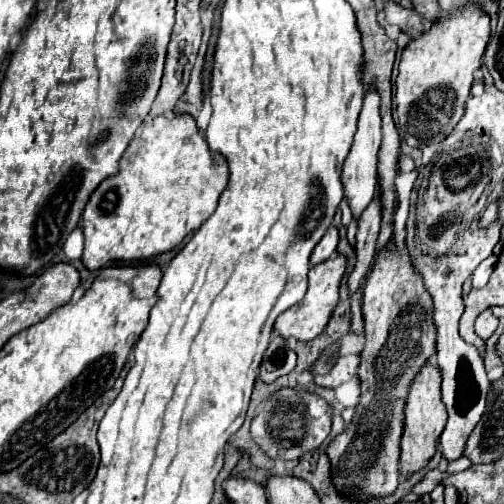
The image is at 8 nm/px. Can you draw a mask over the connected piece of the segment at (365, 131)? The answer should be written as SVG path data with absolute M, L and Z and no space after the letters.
M368 87L366 97L364 97L364 105L360 111L360 119L358 119L358 131L354 135L352 149L350 149L350 153L344 161L344 169L342 169L344 197L348 199L352 217L356 221L360 221L362 211L370 205L370 201L374 199L374 193L376 193L376 161L378 161L380 139L382 139L382 135L380 135L380 97L374 87Z

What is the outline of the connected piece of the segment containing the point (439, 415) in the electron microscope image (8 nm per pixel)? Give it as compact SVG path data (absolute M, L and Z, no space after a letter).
M424 365L424 369L416 375L416 381L412 383L412 389L408 393L406 401L406 419L404 419L404 435L402 435L402 457L400 457L400 477L408 479L412 473L420 471L436 453L436 441L446 425L446 413L442 405L442 395L440 395L440 383L442 383L442 373L440 369L432 369L432 365Z

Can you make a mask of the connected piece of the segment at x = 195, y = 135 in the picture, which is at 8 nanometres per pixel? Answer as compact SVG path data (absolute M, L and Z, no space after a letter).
M174 115L172 119L168 119L168 117L156 117L154 121L146 123L140 129L140 133L136 131L134 139L130 141L128 149L124 151L124 155L120 159L120 173L116 177L108 177L108 181L102 181L100 187L96 189L96 193L92 193L92 197L88 199L88 205L86 205L84 215L82 215L82 233L84 233L84 255L82 255L82 263L84 263L84 267L88 271L96 271L96 269L102 269L104 265L114 263L114 261L146 261L146 259L150 259L154 255L162 255L166 251L172 251L176 245L182 243L182 239L186 235L194 233L214 213L214 209L218 205L218 197L220 197L220 193L226 187L226 181L228 181L226 161L220 155L210 153L206 141L200 137L200 133L196 129L196 121L190 115Z

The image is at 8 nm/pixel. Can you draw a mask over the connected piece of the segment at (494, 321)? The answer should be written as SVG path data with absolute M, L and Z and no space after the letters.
M487 309L476 318L474 323L474 331L478 337L488 339L488 337L491 337L492 333L496 331L498 324L499 319L494 316L489 309Z

